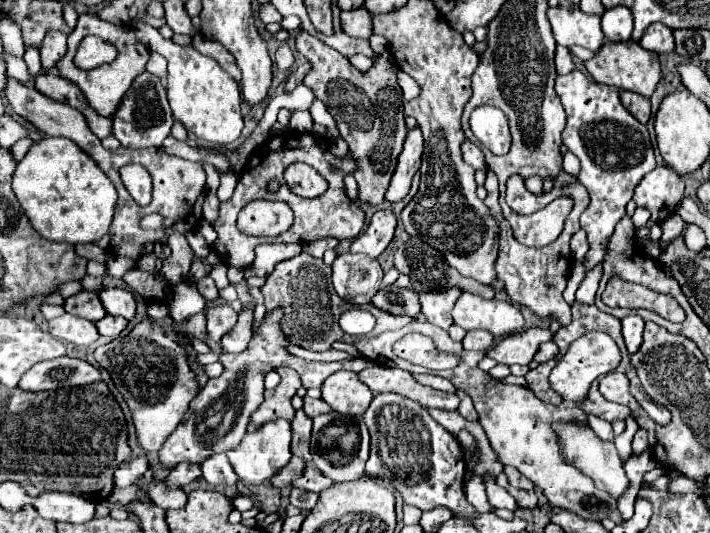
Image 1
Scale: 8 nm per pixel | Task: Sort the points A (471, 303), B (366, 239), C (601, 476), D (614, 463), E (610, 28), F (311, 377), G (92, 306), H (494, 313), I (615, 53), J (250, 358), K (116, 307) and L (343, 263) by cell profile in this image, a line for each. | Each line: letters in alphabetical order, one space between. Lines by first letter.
A H
B
C D
E
F J
G
I
K
L

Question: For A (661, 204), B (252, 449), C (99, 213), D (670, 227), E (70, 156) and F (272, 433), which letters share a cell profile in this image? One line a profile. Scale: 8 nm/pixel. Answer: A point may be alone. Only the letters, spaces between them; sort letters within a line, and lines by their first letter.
A
B F
C E
D

